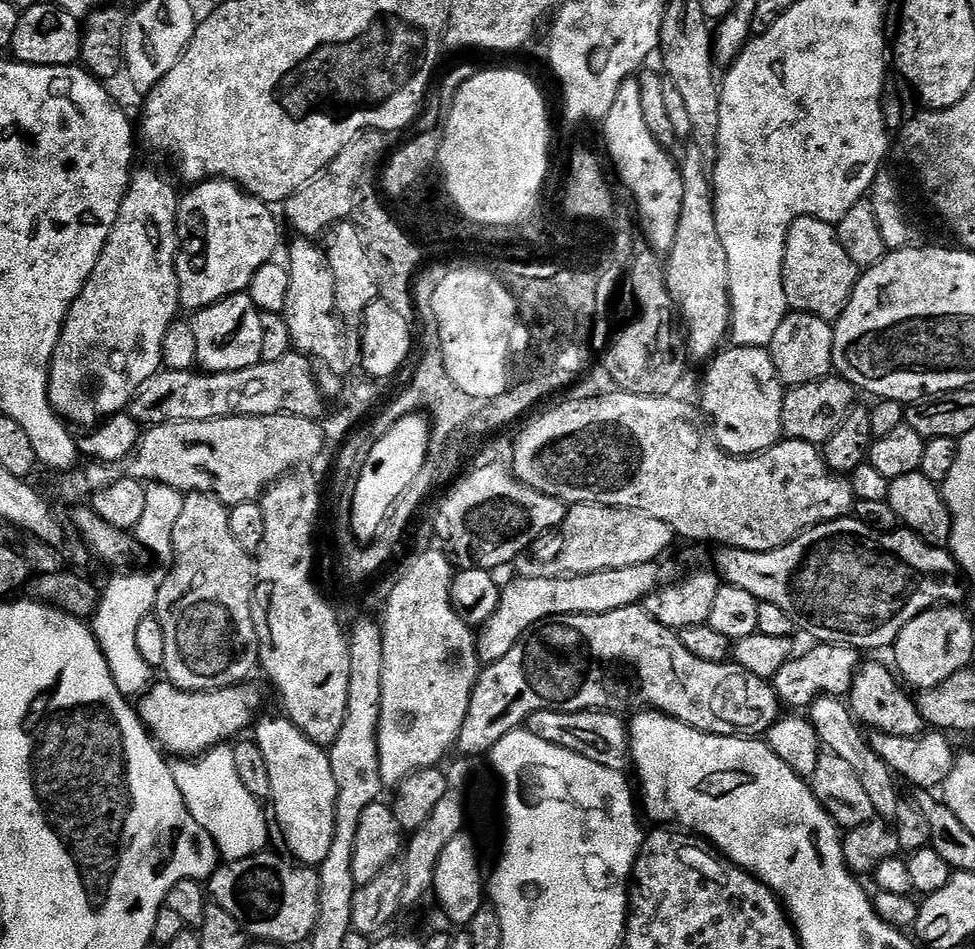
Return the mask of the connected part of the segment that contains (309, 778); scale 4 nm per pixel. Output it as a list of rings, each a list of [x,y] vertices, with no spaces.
[[[283,715],[262,720],[255,725],[254,739],[266,758],[266,767],[270,769],[270,804],[276,807],[275,823],[276,820],[280,823],[284,844],[289,848],[287,851],[299,863],[319,866],[326,854],[330,854],[336,825],[338,786],[334,782],[334,770],[330,770],[328,753],[310,742],[310,738],[306,738],[306,734]]]

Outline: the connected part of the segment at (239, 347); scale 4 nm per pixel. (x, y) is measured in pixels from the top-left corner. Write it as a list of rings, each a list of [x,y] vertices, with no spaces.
[[[239,292],[233,296],[222,298],[209,308],[195,313],[190,323],[194,330],[194,339],[198,345],[197,365],[205,372],[233,372],[234,370],[246,370],[246,366],[259,364],[262,354],[262,318],[260,307],[253,302],[247,292]]]

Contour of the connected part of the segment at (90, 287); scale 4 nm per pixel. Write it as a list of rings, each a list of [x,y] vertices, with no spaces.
[[[137,167],[131,173],[128,181],[128,192],[124,195],[124,201],[118,210],[118,218],[110,230],[110,238],[106,242],[106,246],[102,250],[102,254],[82,290],[82,294],[78,294],[78,298],[72,304],[72,309],[68,312],[68,317],[64,319],[64,325],[58,338],[58,346],[52,355],[52,365],[48,368],[48,397],[53,410],[69,425],[77,426],[76,424],[81,424],[84,430],[95,429],[111,416],[121,415],[132,403],[132,396],[136,392],[136,387],[142,382],[146,382],[146,378],[150,378],[155,372],[161,371],[164,362],[162,342],[166,338],[166,330],[170,330],[170,326],[176,323],[178,313],[181,311],[180,283],[176,277],[176,257],[178,255],[178,249],[176,249],[176,231],[178,231],[176,213],[180,211],[182,196],[179,191],[176,193],[176,188],[172,185],[172,180],[166,173],[159,172],[156,168],[139,168]]]

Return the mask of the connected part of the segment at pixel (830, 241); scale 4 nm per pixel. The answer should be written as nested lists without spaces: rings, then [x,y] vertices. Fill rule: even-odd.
[[[803,216],[788,228],[782,262],[782,286],[791,311],[835,322],[842,310],[846,310],[857,279],[856,264],[850,262],[846,250],[842,250],[842,242],[838,242],[833,225],[813,216]]]

